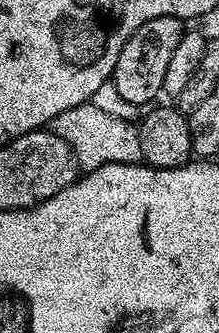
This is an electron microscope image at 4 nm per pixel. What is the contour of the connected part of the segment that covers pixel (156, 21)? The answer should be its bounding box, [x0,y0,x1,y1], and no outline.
[111,17,186,105]

